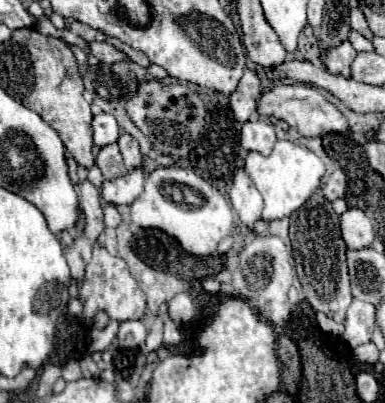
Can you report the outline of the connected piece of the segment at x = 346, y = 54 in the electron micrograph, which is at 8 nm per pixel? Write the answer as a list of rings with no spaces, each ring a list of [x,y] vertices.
[[[345,40],[341,42],[341,46],[333,46],[333,50],[329,50],[329,54],[325,54],[325,50],[321,52],[321,62],[323,66],[331,72],[331,74],[341,74],[341,76],[347,76],[349,78],[349,66],[355,58],[355,50],[353,46]]]

